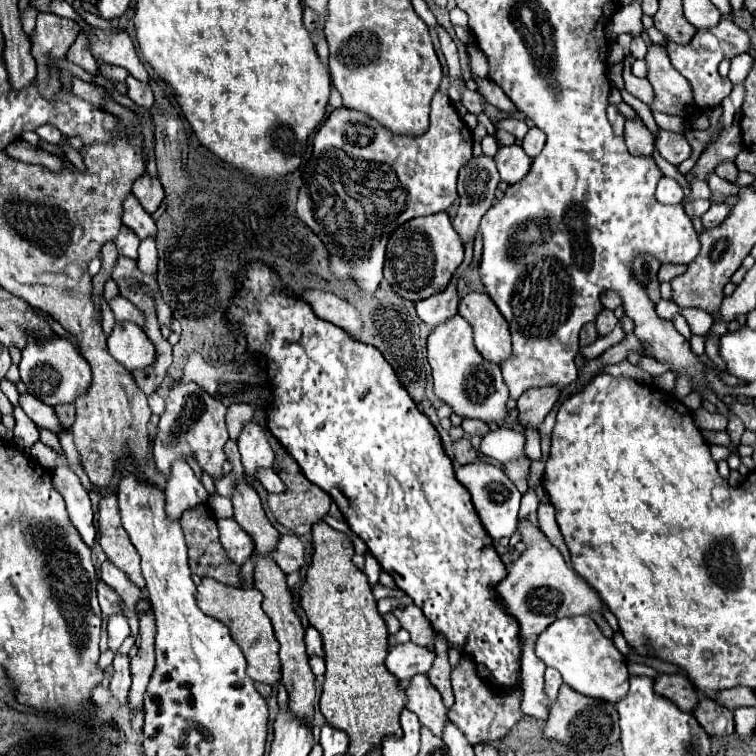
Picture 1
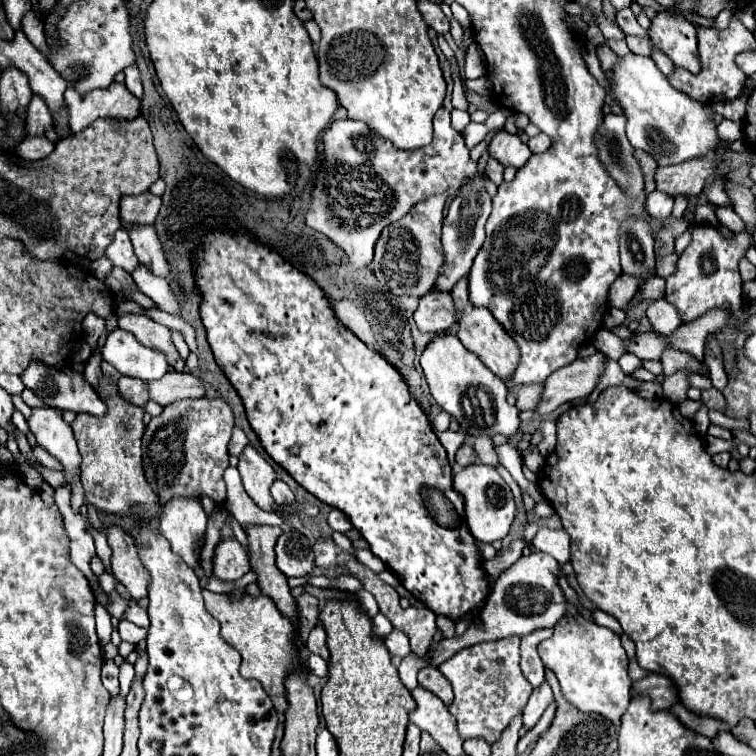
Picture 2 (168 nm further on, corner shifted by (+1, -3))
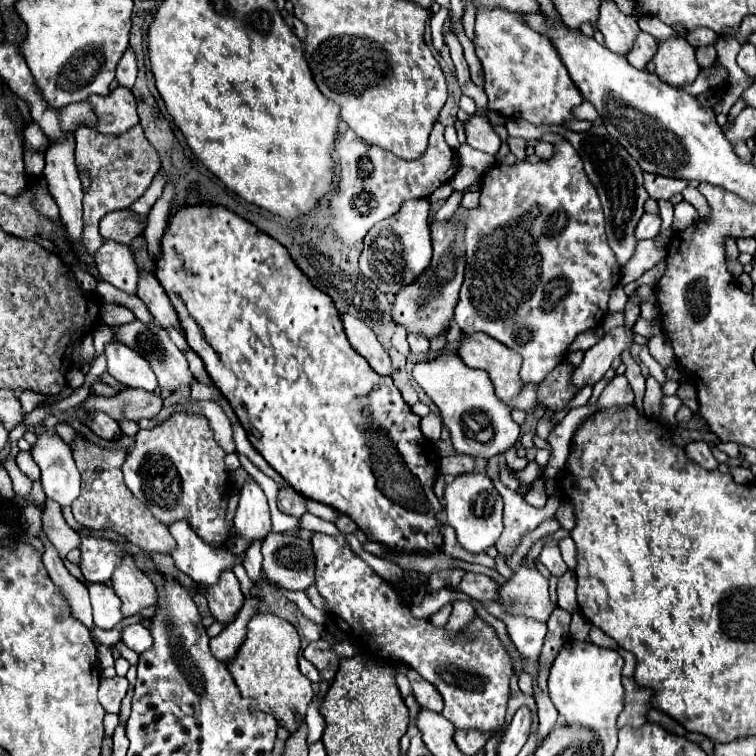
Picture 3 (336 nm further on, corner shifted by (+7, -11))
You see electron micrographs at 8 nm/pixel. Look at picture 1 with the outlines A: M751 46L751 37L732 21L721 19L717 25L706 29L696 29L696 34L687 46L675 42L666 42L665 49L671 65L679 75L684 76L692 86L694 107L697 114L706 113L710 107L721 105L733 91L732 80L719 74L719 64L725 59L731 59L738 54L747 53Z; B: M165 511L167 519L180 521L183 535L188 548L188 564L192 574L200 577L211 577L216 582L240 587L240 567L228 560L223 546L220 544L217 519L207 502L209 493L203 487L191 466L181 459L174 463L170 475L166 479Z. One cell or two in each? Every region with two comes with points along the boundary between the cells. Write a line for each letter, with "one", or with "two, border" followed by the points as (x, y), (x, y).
A: one
B: two, border (206, 503), (186, 510), (179, 518), (180, 520)

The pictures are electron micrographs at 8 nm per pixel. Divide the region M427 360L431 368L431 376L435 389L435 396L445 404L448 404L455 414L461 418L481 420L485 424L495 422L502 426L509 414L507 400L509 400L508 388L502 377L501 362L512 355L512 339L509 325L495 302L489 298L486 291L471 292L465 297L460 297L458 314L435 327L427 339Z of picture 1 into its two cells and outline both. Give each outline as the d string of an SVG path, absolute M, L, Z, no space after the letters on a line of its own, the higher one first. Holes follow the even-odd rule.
M486 291L460 297L458 314L471 324L475 348L485 360L500 365L512 355L509 325Z
M459 314L435 327L427 339L427 360L435 396L448 404L461 418L481 420L485 424L495 422L502 426L509 414L508 388L502 377L500 365L485 360L475 348L471 324Z

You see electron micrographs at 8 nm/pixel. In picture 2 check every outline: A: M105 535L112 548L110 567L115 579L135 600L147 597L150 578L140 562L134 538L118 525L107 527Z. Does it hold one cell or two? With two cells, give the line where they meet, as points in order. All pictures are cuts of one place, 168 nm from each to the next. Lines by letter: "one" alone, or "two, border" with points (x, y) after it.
A: one

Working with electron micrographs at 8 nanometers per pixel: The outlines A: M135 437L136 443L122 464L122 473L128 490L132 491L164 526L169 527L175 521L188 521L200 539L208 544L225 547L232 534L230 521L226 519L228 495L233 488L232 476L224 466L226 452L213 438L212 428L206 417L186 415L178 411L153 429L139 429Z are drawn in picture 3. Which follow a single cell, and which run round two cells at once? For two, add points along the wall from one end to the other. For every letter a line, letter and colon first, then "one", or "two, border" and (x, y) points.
A: one

